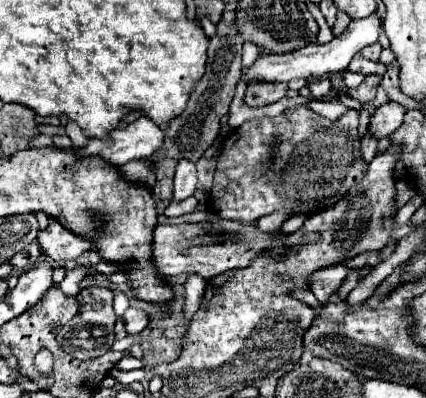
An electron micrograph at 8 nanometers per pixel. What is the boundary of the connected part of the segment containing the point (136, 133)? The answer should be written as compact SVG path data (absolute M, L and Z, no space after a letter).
M141 116L127 128L117 128L109 132L109 138L91 138L83 148L83 156L99 154L115 166L123 166L135 158L151 158L155 150L163 146L163 130L151 122L151 118Z

